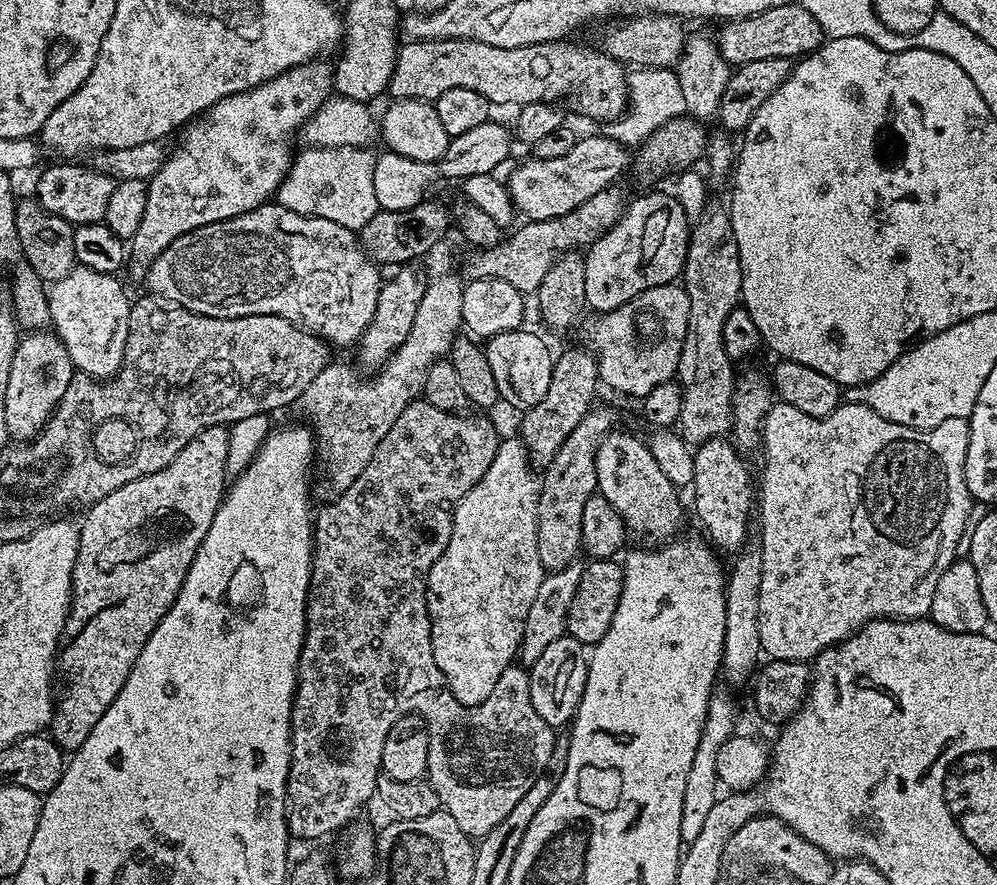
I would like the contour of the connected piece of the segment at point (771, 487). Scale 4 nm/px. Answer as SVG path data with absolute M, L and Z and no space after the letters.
M773 403L764 419L762 449L764 469L758 472L758 520L762 550L762 590L758 594L758 634L765 657L774 660L803 660L811 662L822 650L831 648L860 631L871 620L918 620L932 611L934 590L938 578L957 559L956 547L966 527L973 498L966 486L966 450L970 446L970 426L965 418L946 418L933 428L898 426L874 414L865 404L841 403L828 416L810 418L789 404Z

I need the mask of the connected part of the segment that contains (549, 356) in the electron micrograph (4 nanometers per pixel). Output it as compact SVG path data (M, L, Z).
M526 329L504 331L491 336L484 346L500 400L518 409L518 412L525 412L536 406L546 394L550 378L553 377L553 352L550 352L549 346L540 335Z

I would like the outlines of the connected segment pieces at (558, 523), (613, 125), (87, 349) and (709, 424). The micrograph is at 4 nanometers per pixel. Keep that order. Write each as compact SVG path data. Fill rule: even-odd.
M589 408L582 422L574 426L570 438L558 446L558 454L554 454L547 468L543 469L540 497L536 503L536 537L538 558L545 573L562 570L577 559L576 555L581 555L582 510L586 510L586 502L598 492L596 445L613 431L615 420L615 414L608 408Z
M635 67L627 73L629 109L617 121L605 121L600 128L601 135L610 137L628 148L642 144L658 128L674 117L687 113L682 86L672 68Z
M77 266L66 278L53 280L46 288L50 324L66 346L73 369L96 380L115 376L124 361L132 302L117 280L113 274L98 274L98 270Z
M705 207L698 223L691 225L690 235L688 237L688 249L686 250L686 262L684 263L684 275L682 277L682 286L686 290L686 294L690 298L690 318L686 322L686 342L682 342L682 354L678 358L678 366L676 367L675 379L680 385L680 393L682 394L682 410L680 411L680 419L678 421L678 432L680 436L687 441L689 445L699 446L713 440L719 436L727 437L732 431L732 395L734 394L734 386L736 385L737 373L732 372L734 361L728 356L728 351L724 345L724 327L726 326L726 318L730 314L730 310L734 310L741 303L740 287L742 286L742 262L738 254L738 242L734 238L734 226L732 220L728 217L728 208L712 208Z

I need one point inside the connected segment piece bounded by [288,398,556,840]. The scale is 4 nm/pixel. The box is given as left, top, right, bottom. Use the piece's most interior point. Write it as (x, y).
(367, 651)

